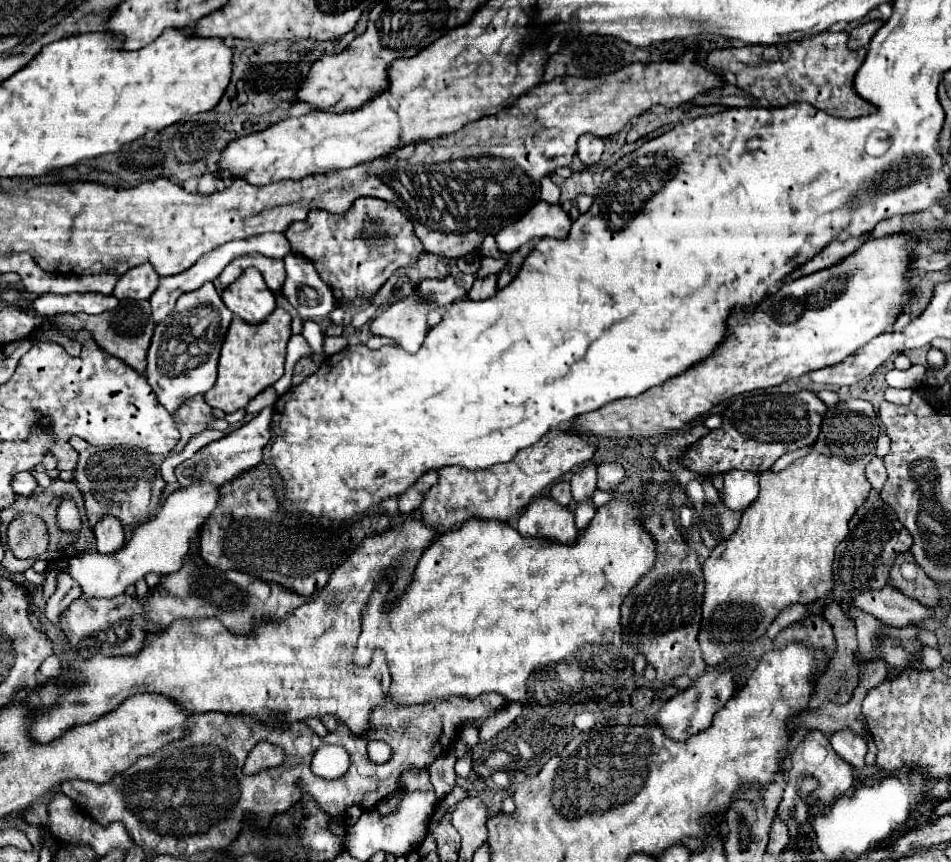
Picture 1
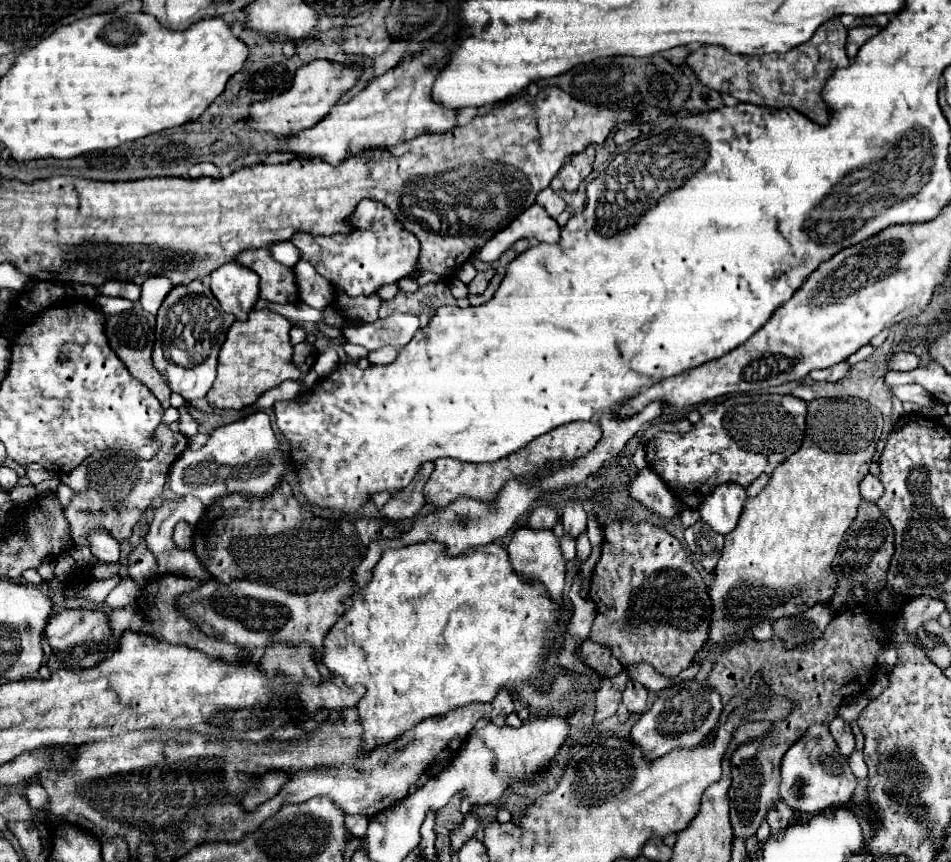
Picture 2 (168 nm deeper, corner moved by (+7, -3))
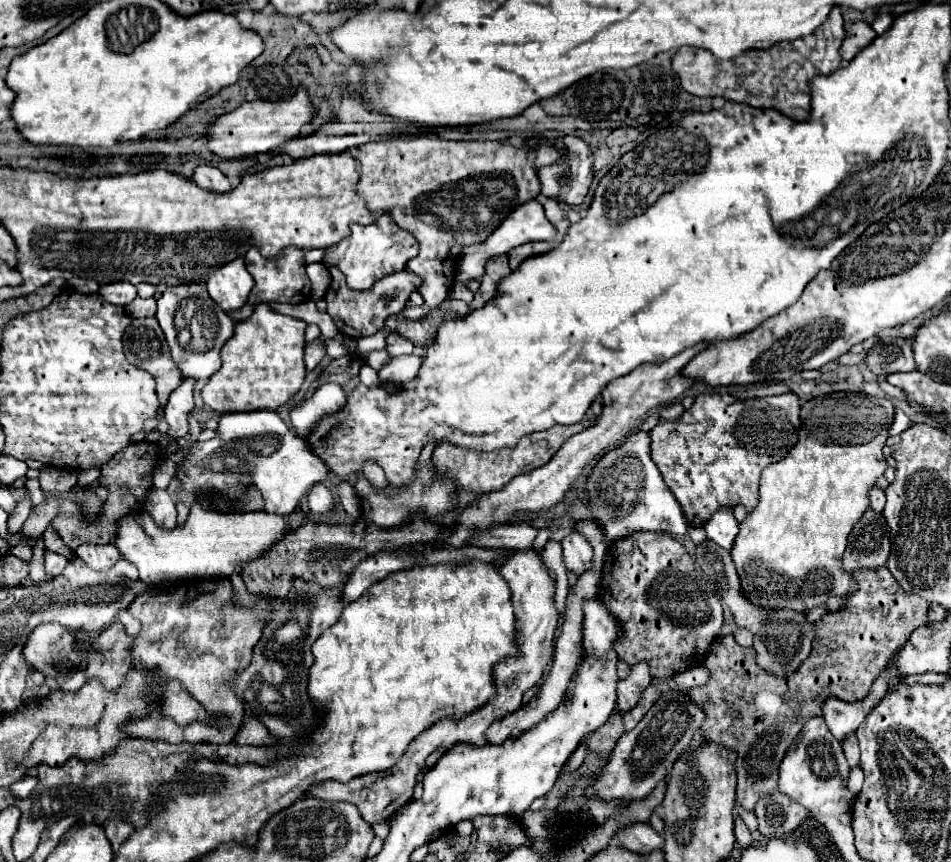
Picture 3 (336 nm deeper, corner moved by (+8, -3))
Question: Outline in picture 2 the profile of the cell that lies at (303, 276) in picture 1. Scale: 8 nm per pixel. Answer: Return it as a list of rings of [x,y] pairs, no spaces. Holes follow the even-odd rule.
[[[299,260],[293,272],[295,272],[301,302],[317,310],[323,310],[333,302],[333,296],[335,296],[333,286],[327,280],[323,280],[323,276],[319,276],[311,264]]]

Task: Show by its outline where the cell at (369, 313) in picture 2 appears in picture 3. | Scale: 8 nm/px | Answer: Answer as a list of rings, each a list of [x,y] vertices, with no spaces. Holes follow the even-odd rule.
[[[336,266],[330,268],[330,274],[332,274],[332,284],[330,284],[330,290],[324,296],[324,300],[328,304],[328,314],[332,314],[338,330],[342,334],[350,336],[350,338],[370,336],[370,334],[376,334],[378,330],[382,330],[384,322],[390,316],[394,316],[396,312],[400,312],[408,304],[410,294],[416,292],[422,286],[422,278],[420,276],[416,276],[410,270],[402,270],[402,272],[396,272],[396,274],[380,278],[366,292],[354,292],[354,290],[350,290],[346,286],[346,278],[344,278],[344,274]]]

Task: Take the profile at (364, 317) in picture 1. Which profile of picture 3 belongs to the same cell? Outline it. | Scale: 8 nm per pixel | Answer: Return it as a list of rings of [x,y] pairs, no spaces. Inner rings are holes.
[[[258,304],[252,316],[238,322],[234,336],[222,348],[222,368],[204,384],[202,400],[218,414],[276,410],[284,406],[306,378],[304,330],[306,322]]]

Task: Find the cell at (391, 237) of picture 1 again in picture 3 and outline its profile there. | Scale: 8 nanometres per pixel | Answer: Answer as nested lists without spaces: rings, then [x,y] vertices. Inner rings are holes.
[[[380,216],[374,224],[368,226],[354,224],[352,236],[336,246],[330,246],[322,262],[326,266],[338,266],[344,272],[346,282],[352,290],[368,290],[376,280],[404,270],[408,260],[416,254],[418,240],[408,230],[402,230],[398,224],[394,224],[390,216]]]

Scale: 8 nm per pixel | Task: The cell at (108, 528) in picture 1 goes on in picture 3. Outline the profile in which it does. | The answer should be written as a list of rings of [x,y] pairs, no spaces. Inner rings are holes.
[[[82,544],[76,550],[76,556],[82,558],[90,568],[94,570],[108,570],[110,566],[114,566],[120,560],[120,552],[114,544]]]

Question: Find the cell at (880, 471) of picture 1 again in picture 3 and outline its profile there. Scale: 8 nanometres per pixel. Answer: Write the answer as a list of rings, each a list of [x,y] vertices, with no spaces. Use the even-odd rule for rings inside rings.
[[[872,488],[870,490],[870,508],[874,510],[874,512],[882,512],[884,510],[884,504],[886,504],[886,496],[884,496],[884,490],[880,490],[880,488]]]

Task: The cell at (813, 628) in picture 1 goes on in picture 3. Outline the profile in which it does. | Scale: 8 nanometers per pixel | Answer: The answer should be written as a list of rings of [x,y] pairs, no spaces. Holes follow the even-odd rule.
[[[882,566],[878,570],[860,568],[852,574],[852,578],[856,580],[858,588],[852,592],[852,596],[848,598],[848,602],[842,610],[824,614],[816,622],[816,636],[812,640],[812,652],[798,666],[798,670],[794,674],[778,680],[778,678],[762,672],[754,662],[754,658],[756,658],[754,648],[742,648],[734,642],[732,636],[720,636],[718,640],[714,640],[710,654],[706,656],[706,662],[704,662],[704,666],[710,670],[712,678],[708,680],[706,686],[696,688],[688,694],[690,700],[696,706],[700,706],[706,714],[706,718],[700,726],[702,736],[710,742],[720,742],[726,748],[734,748],[734,752],[738,752],[736,800],[746,810],[754,810],[754,804],[764,794],[778,788],[778,764],[782,762],[782,756],[792,746],[796,734],[802,730],[802,724],[814,716],[822,716],[820,712],[822,712],[822,702],[826,700],[826,696],[838,696],[840,700],[846,700],[846,702],[862,700],[862,696],[866,696],[872,682],[882,674],[882,670],[886,668],[890,658],[896,654],[896,650],[902,648],[902,644],[908,640],[908,634],[912,634],[916,628],[928,624],[926,614],[928,614],[930,604],[926,600],[922,600],[920,596],[904,592],[886,566]],[[770,692],[780,698],[778,710],[774,710],[774,708],[770,710]]]

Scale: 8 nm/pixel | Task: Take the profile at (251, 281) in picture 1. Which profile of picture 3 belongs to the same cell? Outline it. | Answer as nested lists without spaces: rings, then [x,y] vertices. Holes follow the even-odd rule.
[[[236,258],[224,264],[208,280],[208,294],[224,312],[242,308],[252,288],[254,278],[246,270],[244,258]]]

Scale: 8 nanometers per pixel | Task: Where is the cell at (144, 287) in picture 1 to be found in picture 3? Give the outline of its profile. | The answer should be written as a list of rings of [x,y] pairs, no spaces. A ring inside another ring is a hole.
[[[112,282],[112,284],[104,284],[100,286],[100,294],[102,298],[106,298],[112,304],[118,306],[126,306],[136,298],[136,286],[130,282]]]

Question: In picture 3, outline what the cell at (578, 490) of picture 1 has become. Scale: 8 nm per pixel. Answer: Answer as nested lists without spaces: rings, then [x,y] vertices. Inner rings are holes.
[[[572,530],[562,540],[562,558],[564,558],[564,566],[568,572],[582,576],[584,572],[592,570],[592,556],[594,556],[592,546],[576,530]]]

